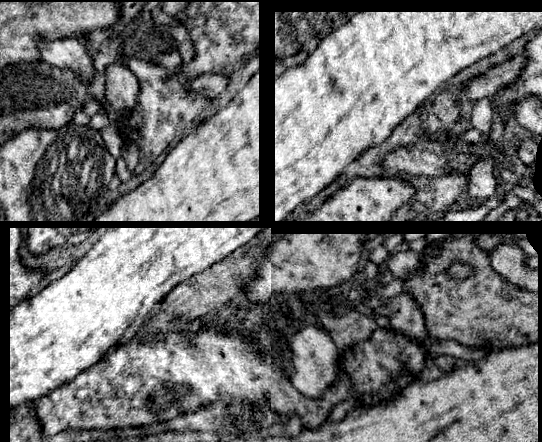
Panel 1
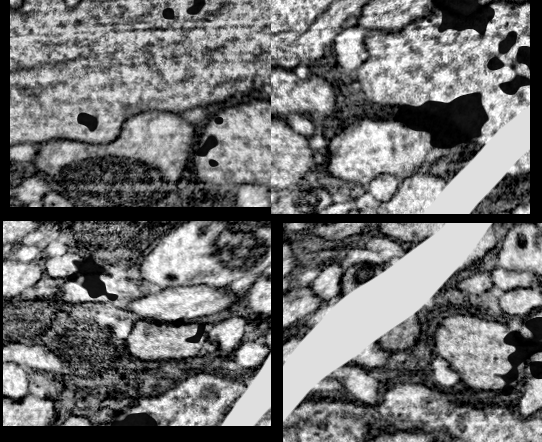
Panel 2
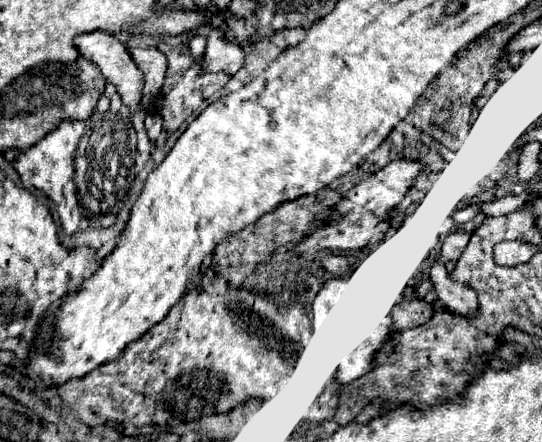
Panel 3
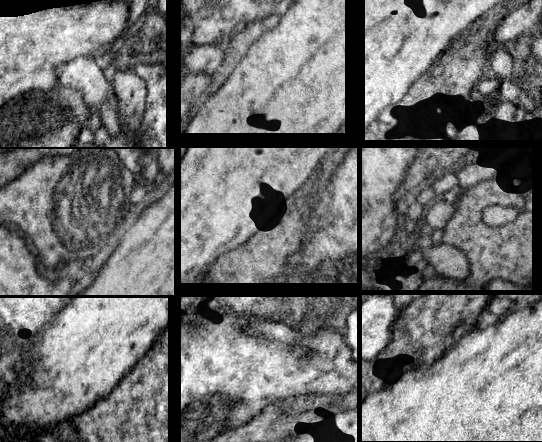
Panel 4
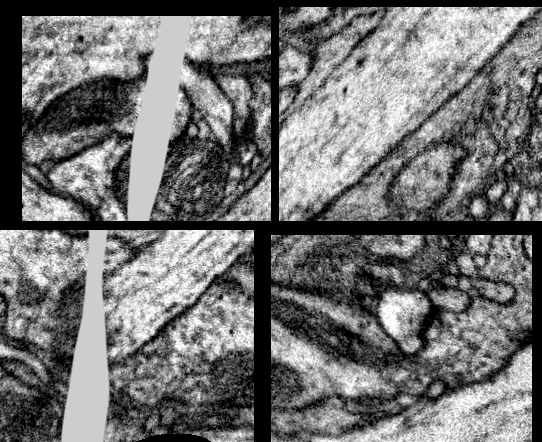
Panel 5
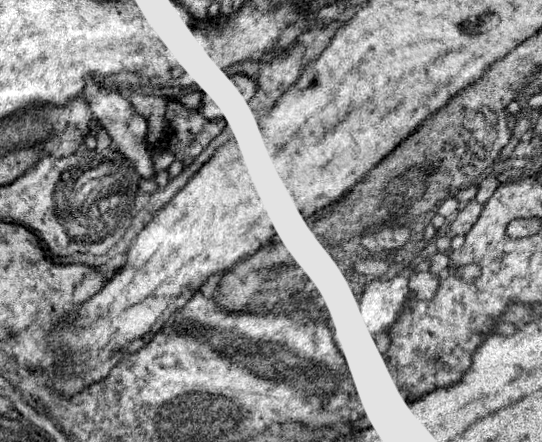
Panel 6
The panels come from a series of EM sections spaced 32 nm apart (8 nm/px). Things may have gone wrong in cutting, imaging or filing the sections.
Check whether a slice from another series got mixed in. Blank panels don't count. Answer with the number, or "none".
2

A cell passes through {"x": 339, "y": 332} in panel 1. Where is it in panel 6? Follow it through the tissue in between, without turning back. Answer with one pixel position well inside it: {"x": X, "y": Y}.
{"x": 424, "y": 285}

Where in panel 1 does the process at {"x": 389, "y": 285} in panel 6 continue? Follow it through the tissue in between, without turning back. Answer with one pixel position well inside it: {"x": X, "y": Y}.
{"x": 316, "y": 352}

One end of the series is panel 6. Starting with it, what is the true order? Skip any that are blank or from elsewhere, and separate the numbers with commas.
6, 5, 3, 4, 1

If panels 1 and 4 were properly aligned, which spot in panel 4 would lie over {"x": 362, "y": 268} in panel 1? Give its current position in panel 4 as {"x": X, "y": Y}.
{"x": 403, "y": 228}

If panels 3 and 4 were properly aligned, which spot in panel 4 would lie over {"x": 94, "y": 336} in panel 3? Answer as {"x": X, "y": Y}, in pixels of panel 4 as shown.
{"x": 88, "y": 364}

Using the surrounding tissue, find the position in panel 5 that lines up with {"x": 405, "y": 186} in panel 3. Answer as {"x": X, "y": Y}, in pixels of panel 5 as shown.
{"x": 453, "y": 174}

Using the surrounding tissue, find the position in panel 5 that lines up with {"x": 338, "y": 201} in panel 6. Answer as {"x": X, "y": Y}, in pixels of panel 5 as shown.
{"x": 357, "y": 182}

